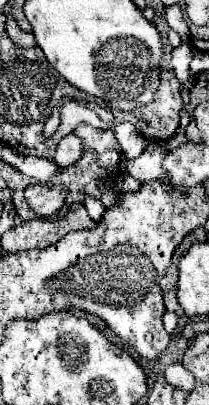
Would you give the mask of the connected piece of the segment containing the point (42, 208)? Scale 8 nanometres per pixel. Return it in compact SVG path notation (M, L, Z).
M31 184L25 190L25 198L29 206L37 212L37 216L49 218L53 216L67 196L67 188L63 184Z

